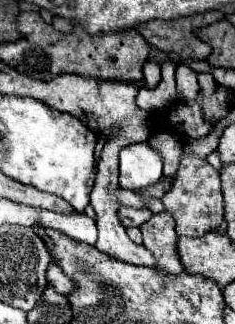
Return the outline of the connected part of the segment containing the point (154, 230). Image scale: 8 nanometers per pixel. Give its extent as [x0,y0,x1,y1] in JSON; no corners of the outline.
[142,211,184,275]

